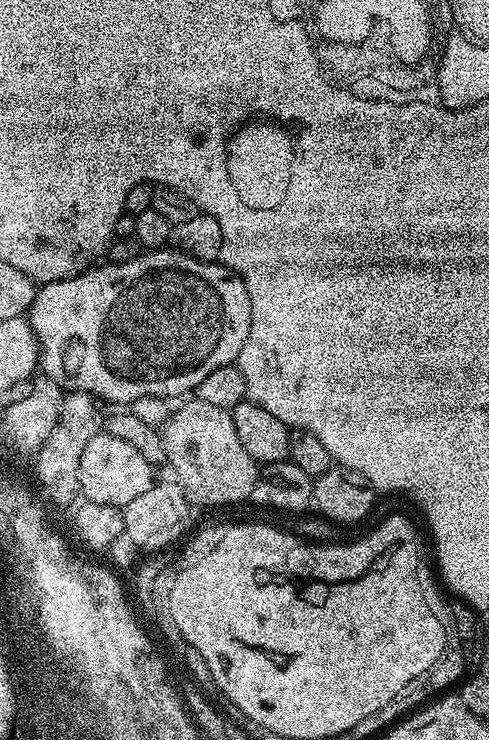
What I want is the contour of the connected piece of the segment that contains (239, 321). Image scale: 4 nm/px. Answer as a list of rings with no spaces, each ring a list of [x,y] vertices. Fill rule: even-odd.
[[[145,251],[133,261],[121,264],[104,262],[89,268],[87,272],[80,272],[65,280],[45,284],[37,291],[32,307],[26,313],[26,319],[28,325],[34,330],[36,343],[40,346],[38,364],[42,372],[44,368],[43,375],[47,379],[57,386],[63,386],[68,392],[84,392],[105,405],[108,403],[116,404],[112,406],[130,406],[136,400],[147,396],[177,398],[176,396],[182,395],[183,392],[191,393],[202,382],[202,378],[206,378],[206,374],[218,370],[218,366],[236,364],[239,361],[242,346],[246,346],[246,338],[250,334],[250,298],[246,294],[246,286],[239,276],[233,274],[229,268],[225,268],[223,263],[207,264],[187,256],[185,252],[168,251]]]

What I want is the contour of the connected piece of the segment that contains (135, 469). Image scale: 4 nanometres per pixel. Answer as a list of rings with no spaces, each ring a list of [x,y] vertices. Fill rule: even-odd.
[[[101,431],[99,436],[90,438],[86,450],[82,450],[82,458],[78,462],[78,492],[84,500],[102,502],[106,506],[123,509],[124,505],[134,502],[145,490],[150,490],[154,483],[154,465],[146,462],[134,446],[114,438],[109,432]]]

